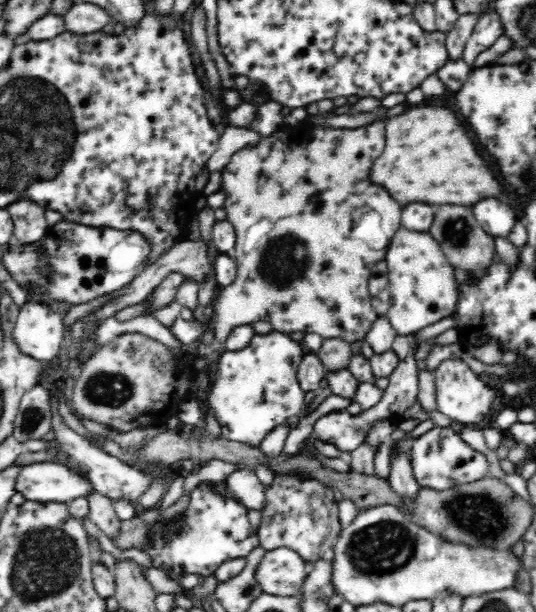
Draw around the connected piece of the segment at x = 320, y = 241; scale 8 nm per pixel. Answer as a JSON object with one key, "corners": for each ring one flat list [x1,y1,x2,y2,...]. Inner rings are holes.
{"corners":[[378,121,367,125,365,128,356,129,316,125,313,129,301,131,296,145,282,143,284,147,279,146,279,139,276,139,275,134,270,134,268,137,262,138,258,143,240,149,240,151,232,156,228,166,222,170,222,190,225,189,228,194,228,198,223,205,226,210,226,220,232,224,236,233,235,246,232,249,231,255,237,264,237,272,230,285,217,288,212,302,213,316,209,323,214,332,214,338,207,344,208,354,204,355,207,363,207,370,205,372,206,384,204,385,206,391,209,392,214,383,216,383,218,363,220,363,220,357,227,352,226,341,228,341,228,335,230,335,234,327,253,324,256,321,269,321,274,330,284,332,285,334,317,333,324,339,340,338,352,343,362,339,370,331,374,321,379,318,378,314,373,310,368,288,371,267,377,261,385,259,390,239,400,229,401,223,400,203,396,203,392,199,392,195,388,195,388,191,384,191,384,187,378,187,370,179,370,171,373,169,373,164,380,157,380,151,384,151,384,135,386,135,384,123,383,121],[296,155,318,155,318,163,296,163]]}

